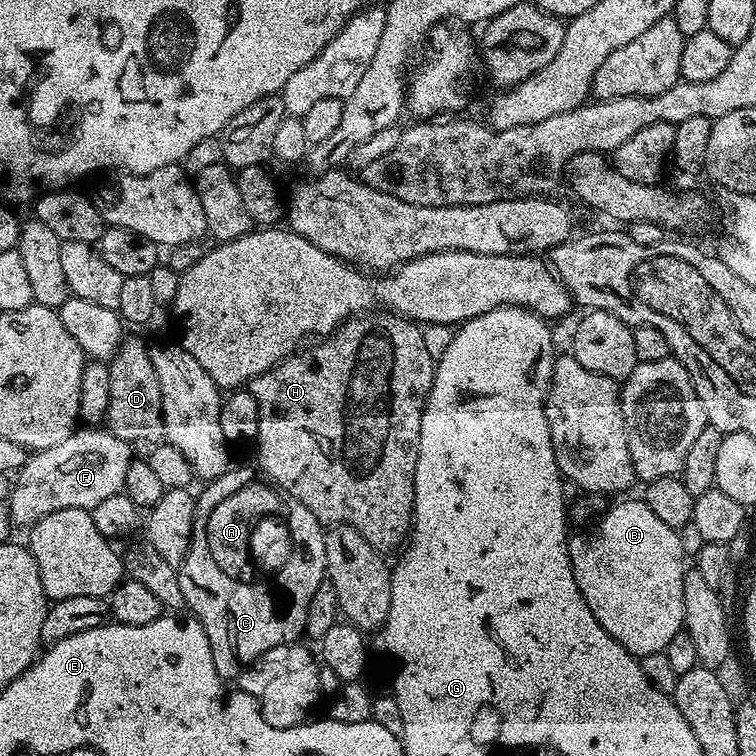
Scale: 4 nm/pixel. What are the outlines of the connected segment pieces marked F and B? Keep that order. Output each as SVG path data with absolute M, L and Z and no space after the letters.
M80 426L66 438L66 442L58 442L58 446L50 446L36 450L29 455L19 472L15 473L12 494L6 501L9 517L13 525L31 526L37 524L46 514L54 514L67 508L93 509L98 502L106 502L106 498L121 495L126 482L126 470L134 459L133 445L118 438L112 430L101 431L98 426Z
M643 499L624 500L621 504L616 504L612 509L611 508L612 505L595 521L595 524L597 524L593 532L580 532L577 536L576 533L569 535L568 553L572 559L574 582L578 582L578 590L582 590L582 598L586 598L586 606L590 606L594 618L598 618L598 622L602 626L602 630L606 630L606 634L613 636L625 650L631 652L632 655L637 658L645 656L646 654L662 652L664 651L664 647L670 642L670 638L674 638L674 634L678 634L684 628L684 595L682 594L682 582L684 581L686 571L686 557L680 545L680 533L677 529L666 526L666 522L661 522L658 517L651 512L650 506L644 504Z

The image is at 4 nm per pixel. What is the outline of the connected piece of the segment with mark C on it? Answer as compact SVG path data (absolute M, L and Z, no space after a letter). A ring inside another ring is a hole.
M296 501L292 504L292 520L293 531L295 537L290 541L290 548L292 548L292 585L290 584L272 584L267 588L264 582L258 582L253 588L240 588L240 584L232 584L232 580L228 580L228 576L220 576L220 572L216 572L216 564L212 564L212 556L208 556L208 548L204 548L204 528L200 528L200 524L204 524L204 520L194 520L192 527L192 541L188 547L186 558L178 565L180 574L180 585L182 586L182 594L184 595L184 603L187 611L195 619L199 620L201 626L206 630L206 638L210 642L210 650L212 651L212 661L218 670L218 674L226 682L232 682L239 677L242 668L250 667L253 662L257 660L262 654L266 654L266 650L274 650L274 646L282 646L283 644L291 644L299 641L304 636L304 627L306 626L306 606L310 606L310 598L314 598L314 590L318 590L318 586L326 578L328 567L326 566L326 542L324 541L324 533L326 531L325 525L318 522L318 518L314 518L314 514L310 514L310 510L306 510L306 506L302 506L302 502Z

